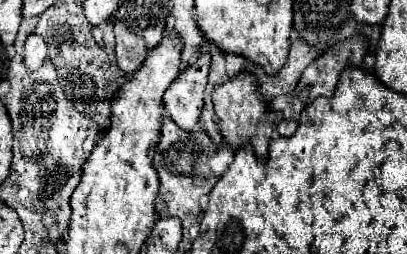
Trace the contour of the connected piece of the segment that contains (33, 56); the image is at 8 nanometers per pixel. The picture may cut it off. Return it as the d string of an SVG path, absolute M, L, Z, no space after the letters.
M31 33L27 37L25 49L23 49L25 65L35 71L37 67L41 67L41 63L45 61L45 57L47 57L47 43L45 43L45 39L41 35L37 35L37 33Z

